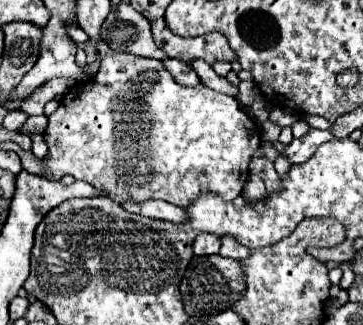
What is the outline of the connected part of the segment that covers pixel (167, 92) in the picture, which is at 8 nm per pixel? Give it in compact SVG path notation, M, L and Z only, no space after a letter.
M125 52L105 56L99 72L85 88L79 82L63 96L59 108L49 116L45 142L49 152L43 160L47 164L45 178L49 180L61 180L65 174L71 174L95 188L109 190L113 198L133 202L159 198L187 208L205 190L219 194L227 202L241 194L249 176L249 162L261 146L261 132L235 98L203 84L193 88L181 86L163 68L163 62Z

